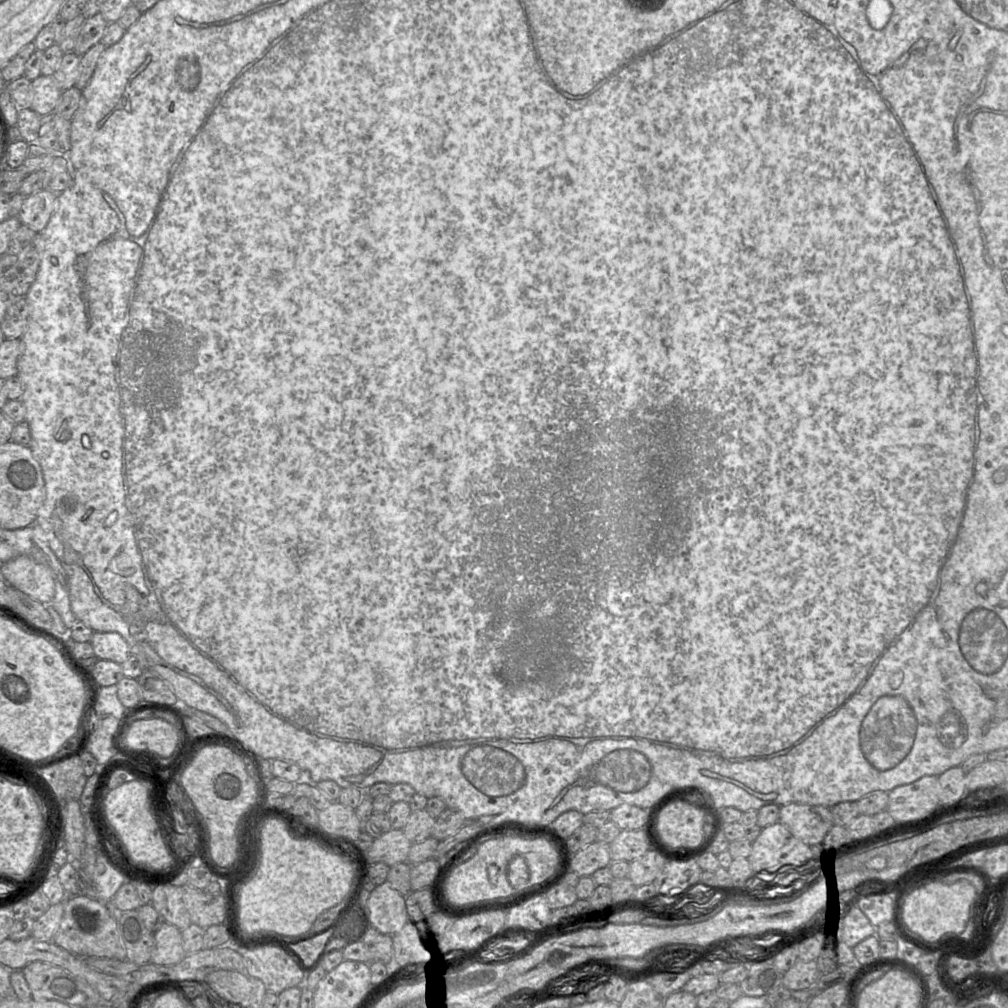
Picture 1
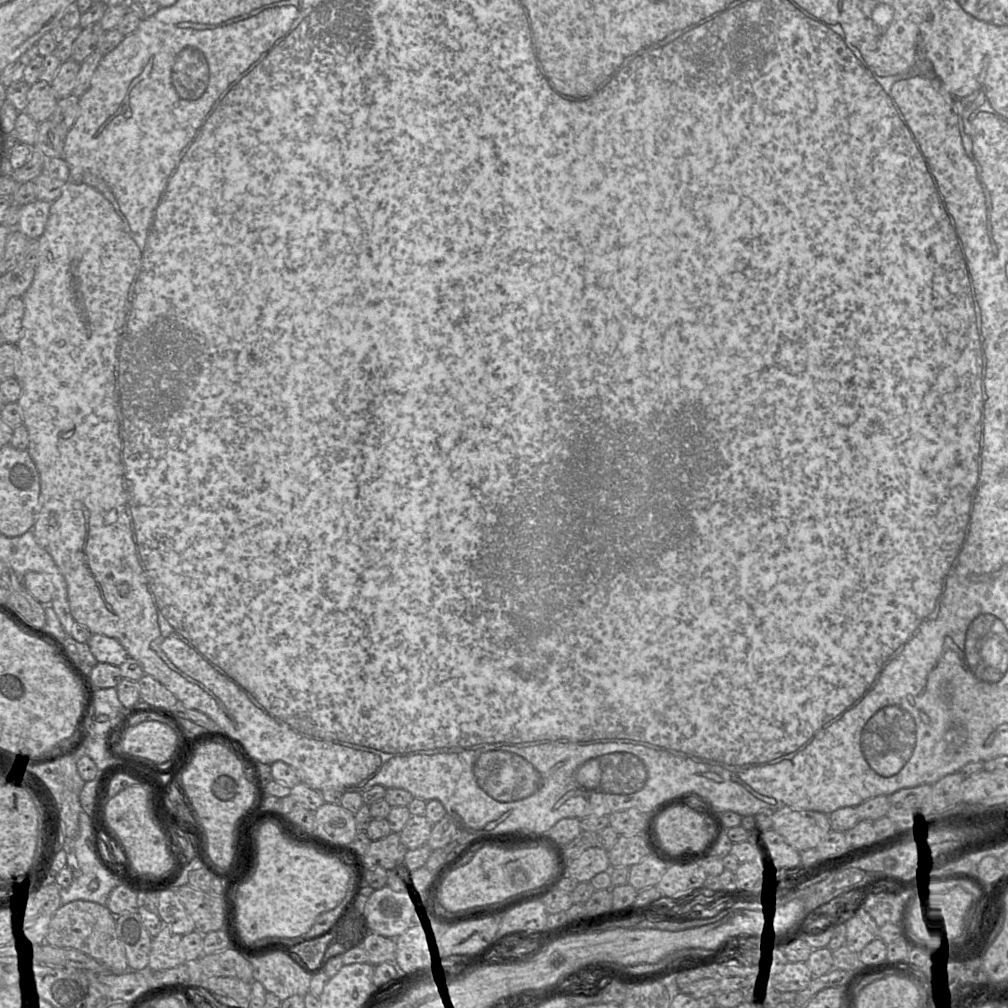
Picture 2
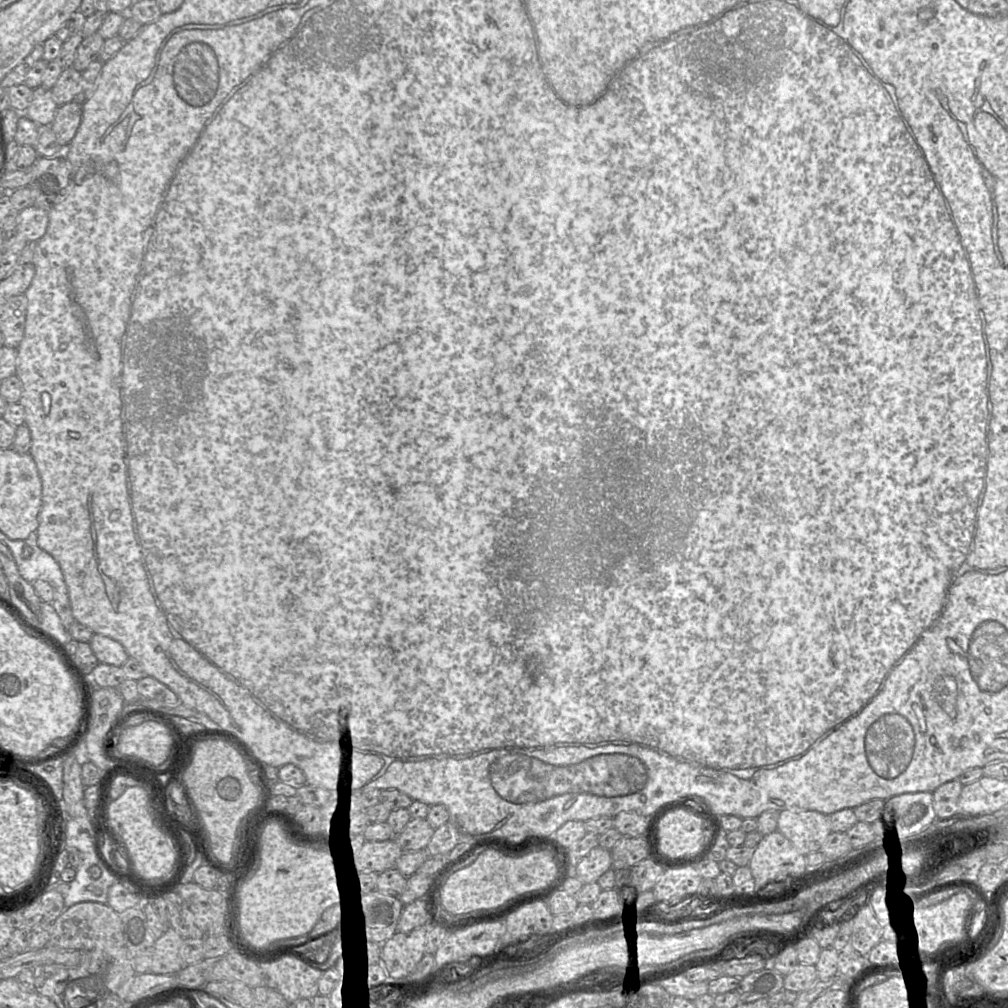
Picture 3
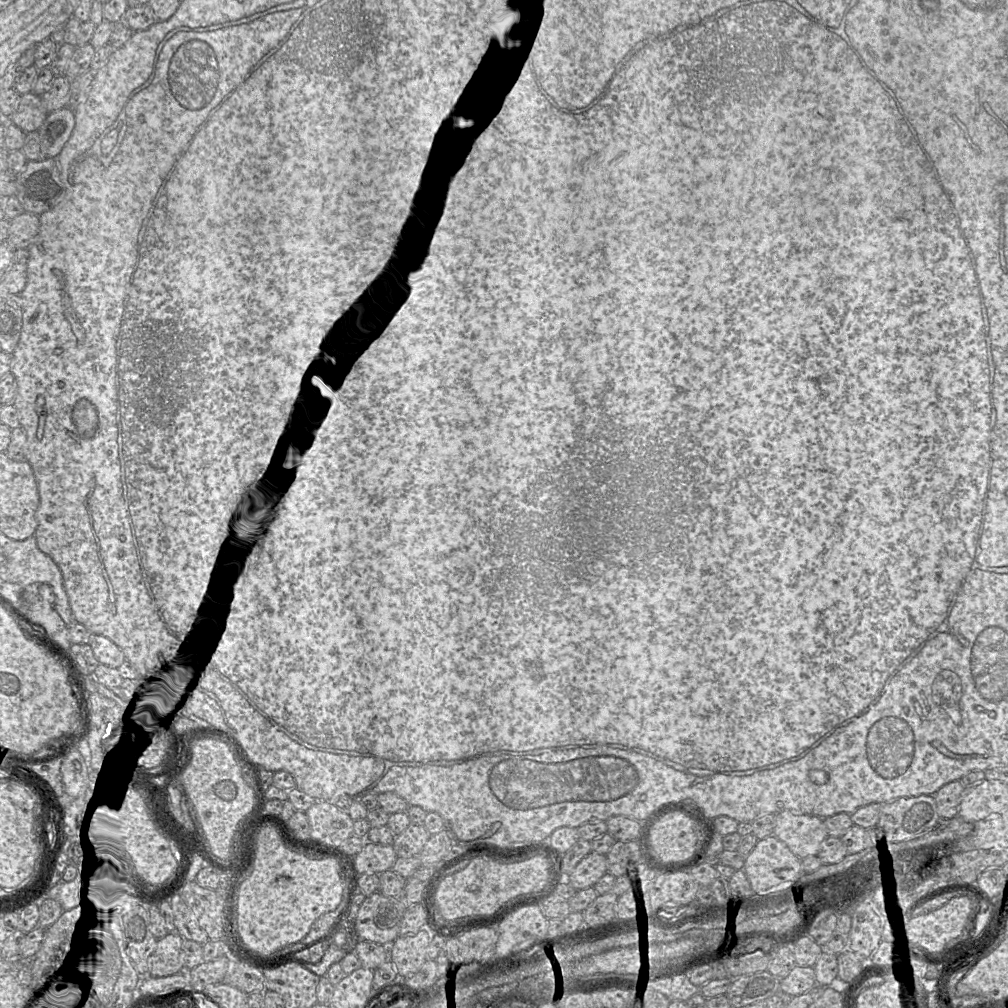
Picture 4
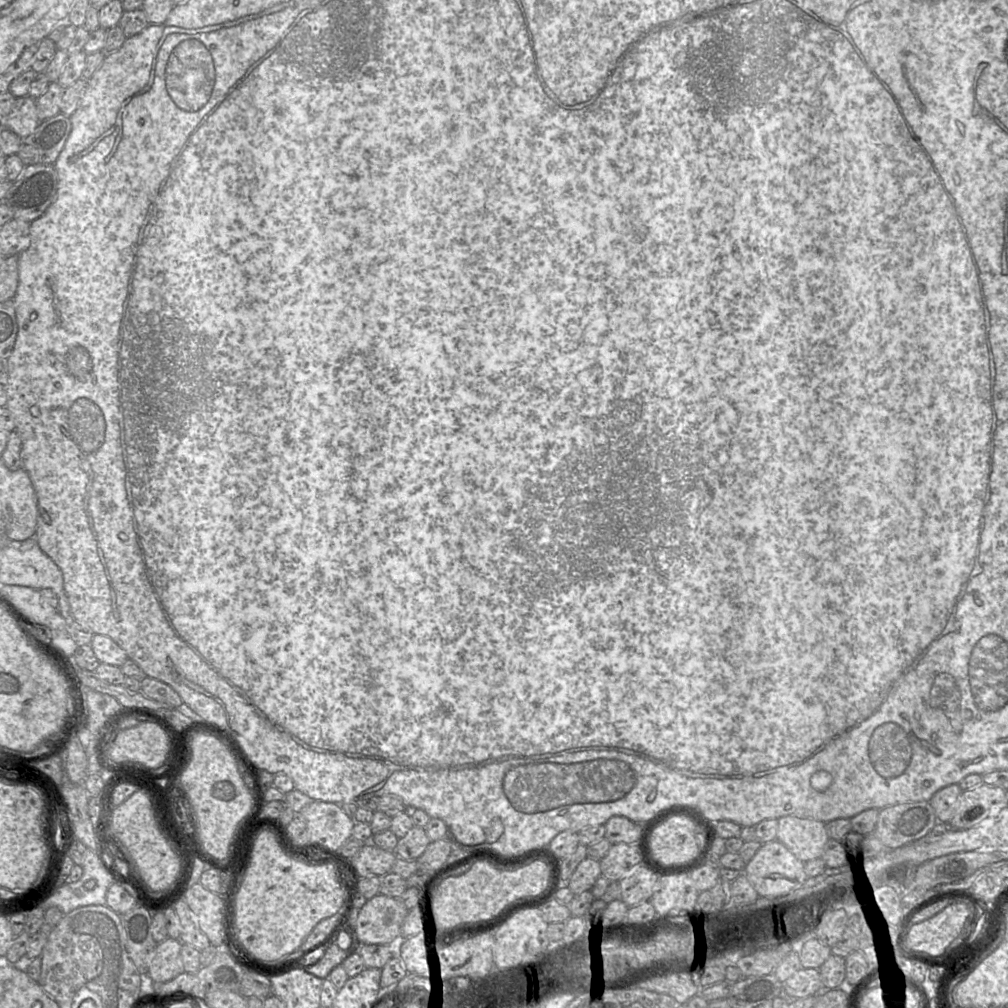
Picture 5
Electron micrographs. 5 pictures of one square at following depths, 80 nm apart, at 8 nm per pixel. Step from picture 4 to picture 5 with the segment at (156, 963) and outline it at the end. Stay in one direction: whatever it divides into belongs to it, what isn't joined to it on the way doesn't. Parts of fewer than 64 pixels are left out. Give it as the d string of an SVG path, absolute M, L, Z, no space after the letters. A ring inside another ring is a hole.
M170 937L157 944L156 955L147 972L147 983L164 983L184 972L181 947L179 939Z

